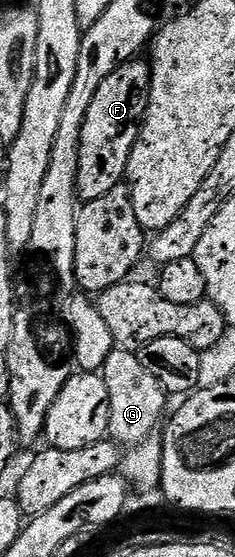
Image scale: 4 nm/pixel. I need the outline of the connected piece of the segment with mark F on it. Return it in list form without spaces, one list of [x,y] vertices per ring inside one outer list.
[[[143,59],[128,60],[94,94],[86,122],[82,122],[82,138],[78,154],[78,196],[81,201],[102,198],[102,194],[125,183],[134,142],[140,138],[140,128],[148,109],[152,89],[152,69]]]

